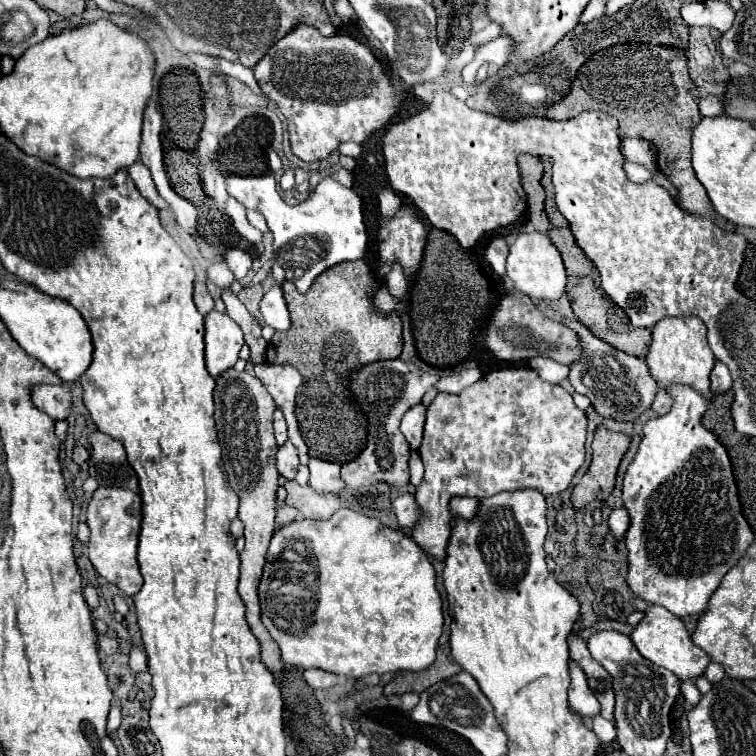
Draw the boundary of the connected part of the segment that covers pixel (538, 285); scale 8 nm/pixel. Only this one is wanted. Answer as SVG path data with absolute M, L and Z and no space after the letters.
M542 231L520 233L516 243L510 247L510 255L506 261L506 277L512 281L514 289L526 293L530 299L556 301L562 297L566 287L566 271L558 249L552 245L550 237Z

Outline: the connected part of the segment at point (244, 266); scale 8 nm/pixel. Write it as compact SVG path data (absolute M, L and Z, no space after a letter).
M228 249L224 253L224 261L228 263L228 267L236 279L242 279L252 269L252 257L242 249Z

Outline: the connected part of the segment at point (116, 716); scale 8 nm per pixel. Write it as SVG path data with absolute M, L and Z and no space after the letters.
M114 703L110 707L110 715L108 715L108 735L110 737L114 737L118 725L120 725L120 703Z

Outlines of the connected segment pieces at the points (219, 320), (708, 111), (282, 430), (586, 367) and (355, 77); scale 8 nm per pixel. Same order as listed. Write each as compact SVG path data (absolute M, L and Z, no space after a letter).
M212 311L204 319L204 327L206 369L216 379L234 367L244 337L240 327L226 313Z
M708 97L700 101L700 115L702 117L716 117L716 115L724 115L724 105L720 99L716 97Z
M276 409L276 413L274 413L274 437L276 437L278 445L284 445L288 441L288 437L286 437L286 421L284 421L284 415L282 415L280 409Z
M564 319L564 325L574 329L580 335L580 339L586 343L584 357L570 367L572 387L578 393L586 395L592 401L592 407L596 409L596 413L606 419L634 421L636 417L640 417L652 405L656 391L658 391L658 385L656 385L654 377L650 375L646 361L632 357L632 355L626 355L624 351L604 343L602 339L592 335L592 331L588 331L578 321Z
M298 23L292 31L288 31L288 35L278 39L254 67L254 77L264 95L270 97L286 117L292 153L306 163L328 159L340 143L362 143L370 133L382 129L396 115L410 91L396 73L386 71L382 61L366 45L342 33L324 37L308 23Z

